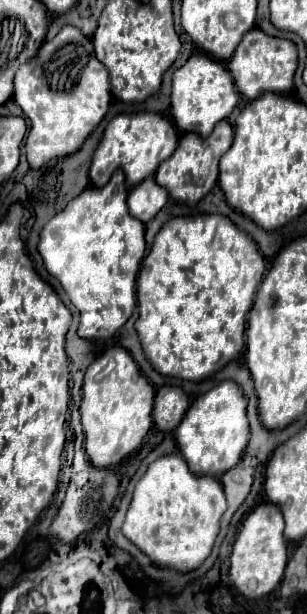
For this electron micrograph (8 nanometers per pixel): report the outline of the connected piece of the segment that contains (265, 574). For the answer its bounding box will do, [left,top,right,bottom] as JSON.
[230,502,288,598]

